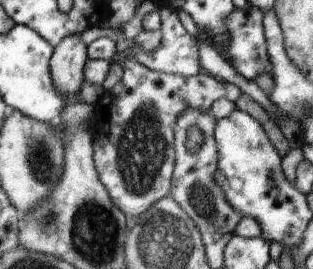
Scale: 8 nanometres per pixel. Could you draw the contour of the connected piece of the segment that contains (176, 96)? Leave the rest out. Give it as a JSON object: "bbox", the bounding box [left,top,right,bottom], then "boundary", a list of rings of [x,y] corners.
{"bbox":[92,58,241,218],"boundary":[[[131,58],[120,60],[120,64],[122,66],[121,79],[119,79],[119,81],[117,81],[109,90],[105,91],[100,99],[92,106],[92,162],[96,168],[97,177],[104,184],[113,205],[116,205],[117,209],[120,209],[121,213],[124,213],[126,218],[130,218],[141,216],[145,211],[151,208],[156,201],[164,198],[165,195],[169,193],[169,183],[172,183],[171,171],[173,171],[173,149],[171,149],[171,145],[174,144],[174,126],[177,125],[178,118],[189,108],[199,110],[204,114],[210,113],[209,107],[215,99],[225,97],[234,103],[241,92],[237,86],[220,78],[215,78],[212,74],[208,74],[202,70],[192,75],[166,74],[150,70],[147,65],[135,62]]]}

